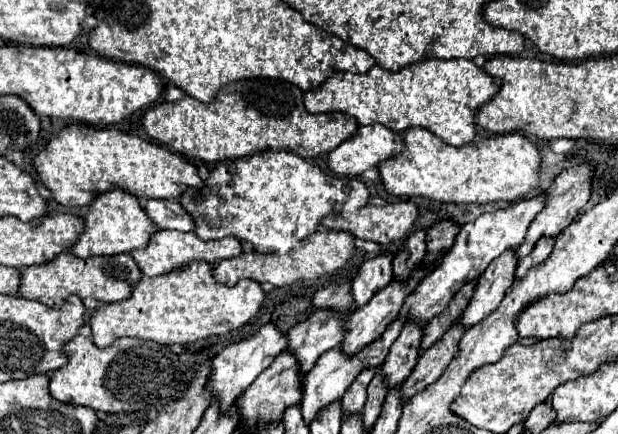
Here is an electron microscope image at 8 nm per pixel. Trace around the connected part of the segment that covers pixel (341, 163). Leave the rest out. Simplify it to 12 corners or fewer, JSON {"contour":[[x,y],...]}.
{"contour":[[381,124],[361,126],[329,154],[339,176],[401,154],[403,134]]}

